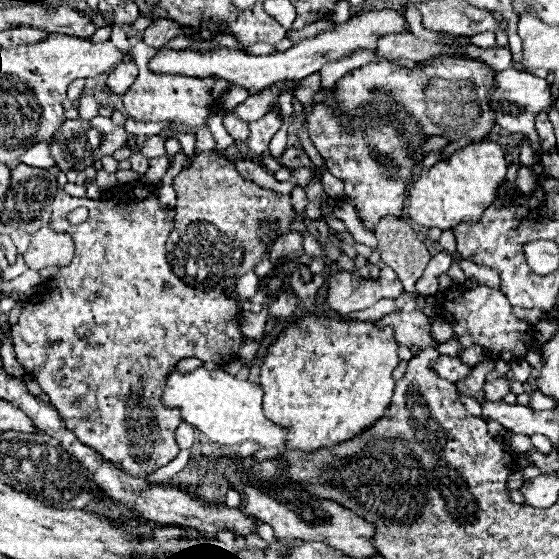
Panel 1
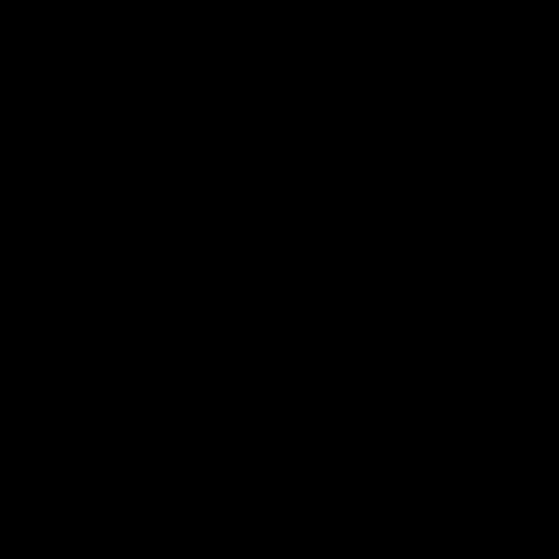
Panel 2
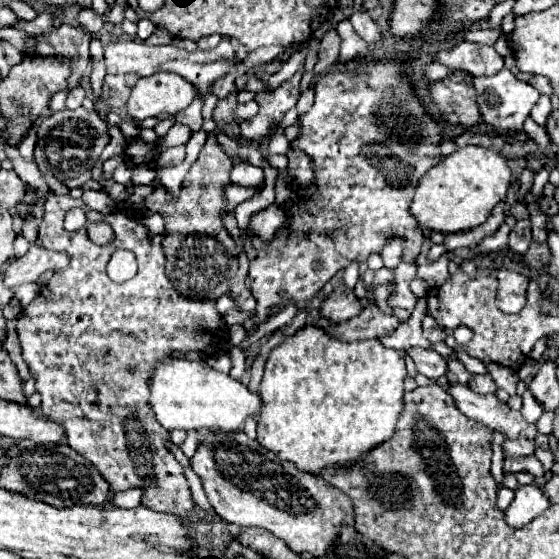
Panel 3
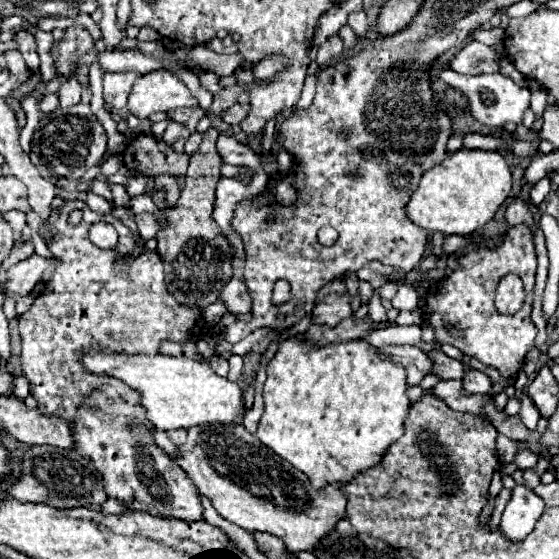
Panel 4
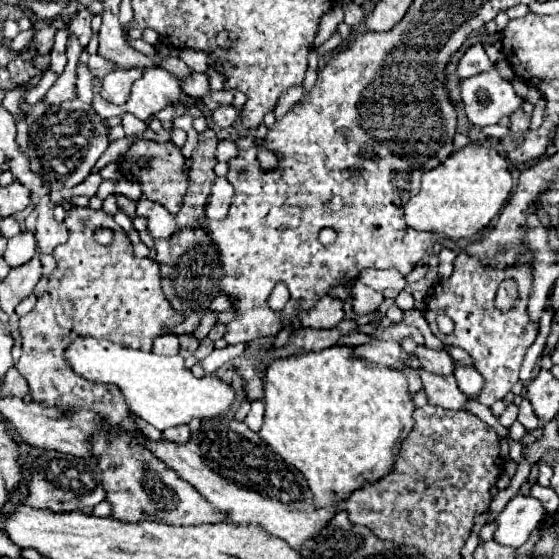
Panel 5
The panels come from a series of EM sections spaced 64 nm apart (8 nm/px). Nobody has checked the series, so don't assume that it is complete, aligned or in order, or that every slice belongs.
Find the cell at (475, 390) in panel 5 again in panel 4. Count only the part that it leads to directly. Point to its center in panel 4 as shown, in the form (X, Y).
(475, 382)

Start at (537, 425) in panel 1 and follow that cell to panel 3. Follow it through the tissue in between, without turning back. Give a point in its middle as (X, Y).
(486, 408)

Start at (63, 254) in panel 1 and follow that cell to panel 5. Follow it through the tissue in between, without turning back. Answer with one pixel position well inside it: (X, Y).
(21, 283)

